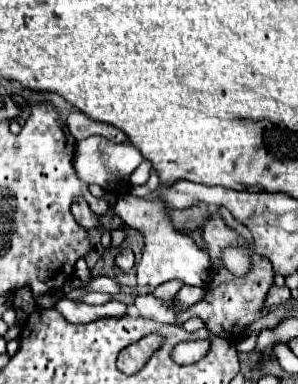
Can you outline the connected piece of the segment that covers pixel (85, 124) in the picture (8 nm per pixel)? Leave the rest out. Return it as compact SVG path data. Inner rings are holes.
M73 111L73 113L69 113L69 117L67 117L67 127L69 127L69 131L75 135L75 139L79 141L79 139L85 139L85 137L89 137L89 135L103 135L103 137L109 137L109 141L115 141L115 143L121 143L121 141L125 141L125 135L119 131L119 129L115 129L115 127L111 127L111 125L107 125L107 123L99 123L99 121L93 121L93 119L89 119L83 111Z

